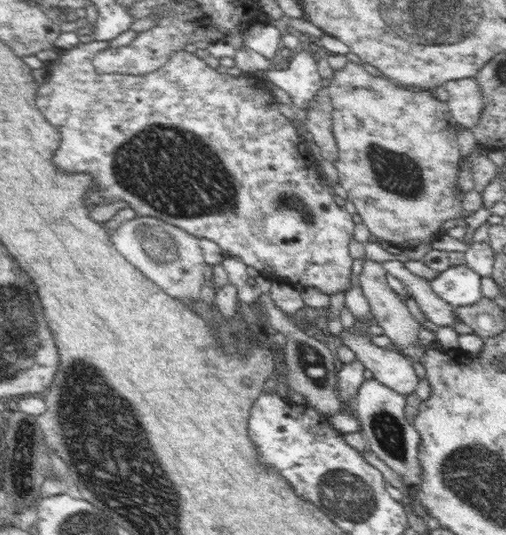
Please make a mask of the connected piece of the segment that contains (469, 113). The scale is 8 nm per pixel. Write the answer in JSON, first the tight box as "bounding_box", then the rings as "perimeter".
{"bounding_box":[442,77,484,131],"perimeter":[[[474,77],[462,78],[450,80],[442,86],[448,91],[449,113],[455,119],[456,125],[473,131],[484,105],[478,80]]]}

